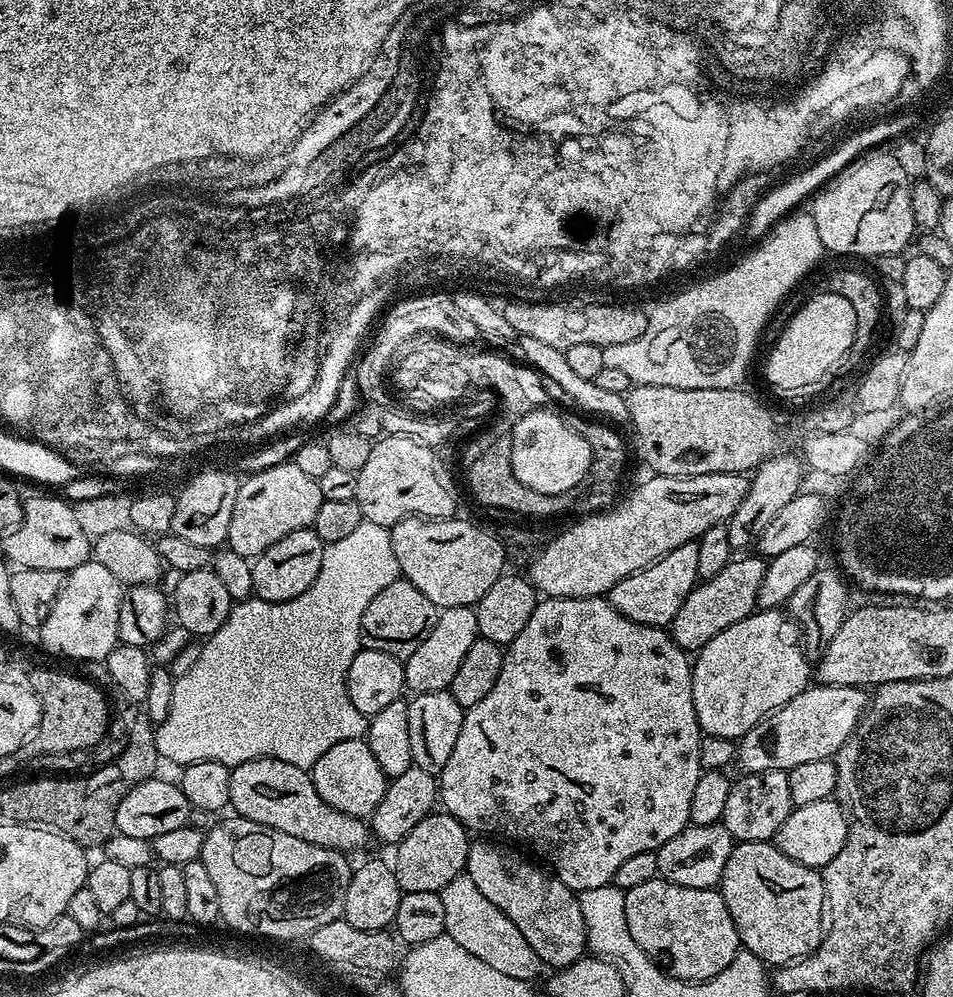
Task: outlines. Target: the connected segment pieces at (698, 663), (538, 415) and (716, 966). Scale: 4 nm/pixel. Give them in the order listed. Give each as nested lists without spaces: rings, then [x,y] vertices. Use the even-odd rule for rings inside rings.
[[[757,610],[734,626],[726,626],[698,649],[692,666],[692,693],[703,735],[739,741],[759,720],[809,687],[810,664],[808,668],[796,632],[797,625],[783,611]]]
[[[539,410],[513,419],[510,424],[512,437],[512,469],[514,478],[538,494],[558,495],[585,483],[591,470],[591,450],[581,434],[566,426],[562,415],[551,410]]]
[[[655,879],[642,882],[624,893],[626,898],[626,926],[630,926],[630,938],[642,946],[642,950],[652,963],[659,966],[674,980],[701,981],[714,978],[730,962],[734,962],[736,953],[741,951],[740,935],[726,910],[726,902],[716,888],[687,888],[672,884],[668,880]]]

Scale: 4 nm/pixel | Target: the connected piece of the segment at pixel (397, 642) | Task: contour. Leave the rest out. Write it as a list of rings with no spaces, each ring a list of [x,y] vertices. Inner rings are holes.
[[[403,578],[390,582],[386,590],[374,594],[370,606],[363,610],[360,619],[360,638],[363,647],[393,654],[404,654],[415,648],[428,635],[438,615],[438,609],[430,602],[430,598],[426,598],[426,594],[418,590],[418,586]]]

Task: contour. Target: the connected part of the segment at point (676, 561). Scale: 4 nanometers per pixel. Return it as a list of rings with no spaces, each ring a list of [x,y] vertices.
[[[695,543],[678,546],[661,560],[656,560],[632,576],[622,578],[606,593],[606,599],[612,603],[614,610],[634,622],[655,628],[671,625],[674,614],[678,614],[682,602],[698,583],[698,556],[699,550]]]

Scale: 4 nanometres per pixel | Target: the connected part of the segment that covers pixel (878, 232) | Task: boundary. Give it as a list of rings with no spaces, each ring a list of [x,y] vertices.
[[[871,150],[864,153],[811,197],[810,216],[816,222],[820,235],[826,238],[829,253],[837,252],[840,256],[892,256],[911,242],[915,232],[917,235],[918,225],[912,209],[913,177],[908,177],[898,157],[884,151]]]

